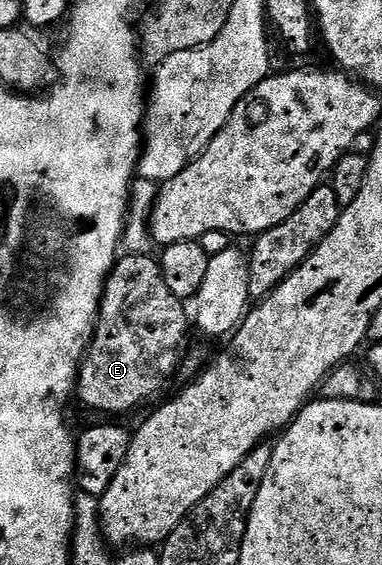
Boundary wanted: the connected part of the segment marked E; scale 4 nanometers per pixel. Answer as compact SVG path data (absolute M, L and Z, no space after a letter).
M125 254L118 257L113 271L105 281L101 297L101 311L97 317L97 333L86 353L79 371L79 398L97 410L106 410L106 415L121 416L124 410L133 410L153 398L169 382L169 377L178 373L183 361L181 349L191 328L191 314L185 311L186 303L171 292L161 271L161 263L149 254Z

